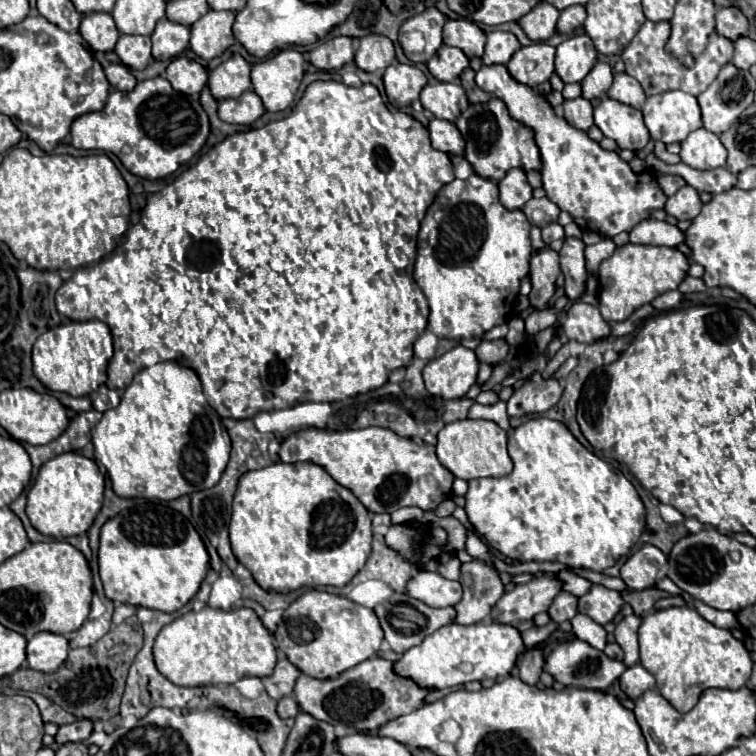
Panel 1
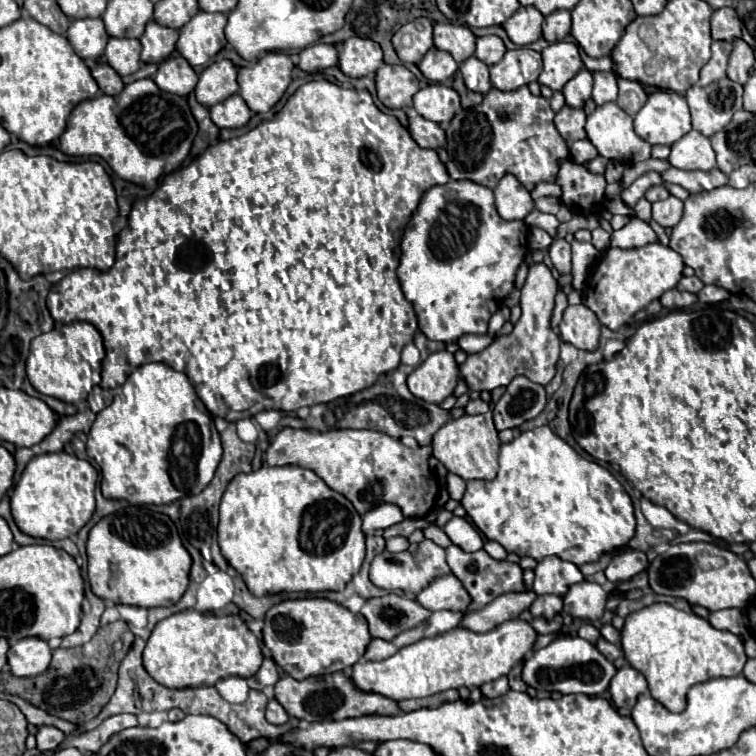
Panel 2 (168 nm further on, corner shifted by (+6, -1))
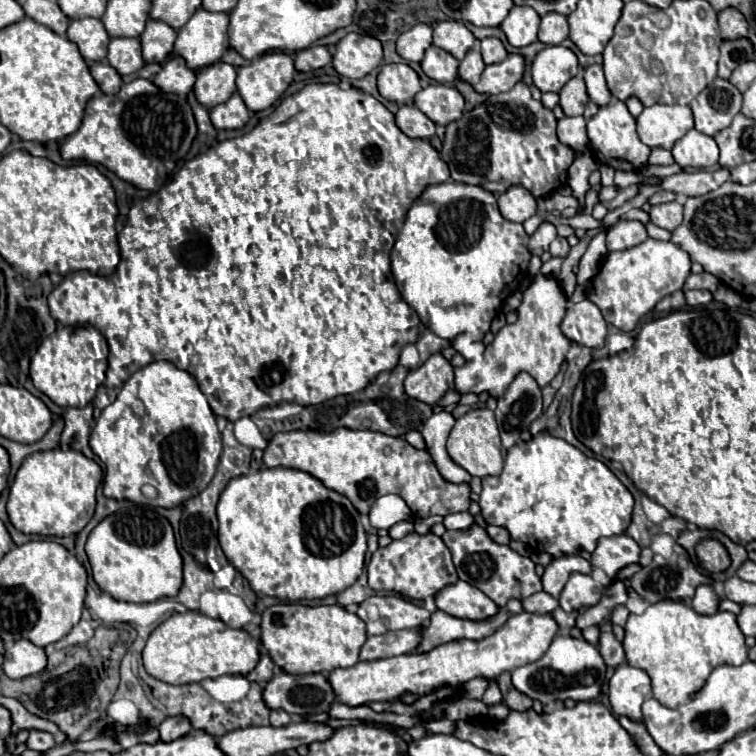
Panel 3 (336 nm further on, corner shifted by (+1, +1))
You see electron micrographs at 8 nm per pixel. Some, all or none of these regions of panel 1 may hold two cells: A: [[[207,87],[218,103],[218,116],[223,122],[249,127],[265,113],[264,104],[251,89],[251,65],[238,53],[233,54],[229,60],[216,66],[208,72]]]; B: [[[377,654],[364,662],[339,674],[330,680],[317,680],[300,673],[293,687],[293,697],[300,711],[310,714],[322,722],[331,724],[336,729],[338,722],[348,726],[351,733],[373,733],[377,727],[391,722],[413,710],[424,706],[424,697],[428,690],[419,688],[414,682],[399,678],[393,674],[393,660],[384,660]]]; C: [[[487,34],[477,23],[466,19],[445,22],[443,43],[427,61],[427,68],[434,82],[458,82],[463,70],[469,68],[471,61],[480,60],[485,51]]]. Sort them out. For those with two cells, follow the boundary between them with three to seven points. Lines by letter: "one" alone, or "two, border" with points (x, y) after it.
A: two, border (250, 89), (246, 89), (236, 97), (222, 99), (219, 102)
B: one
C: two, border (442, 43), (457, 47), (470, 61)

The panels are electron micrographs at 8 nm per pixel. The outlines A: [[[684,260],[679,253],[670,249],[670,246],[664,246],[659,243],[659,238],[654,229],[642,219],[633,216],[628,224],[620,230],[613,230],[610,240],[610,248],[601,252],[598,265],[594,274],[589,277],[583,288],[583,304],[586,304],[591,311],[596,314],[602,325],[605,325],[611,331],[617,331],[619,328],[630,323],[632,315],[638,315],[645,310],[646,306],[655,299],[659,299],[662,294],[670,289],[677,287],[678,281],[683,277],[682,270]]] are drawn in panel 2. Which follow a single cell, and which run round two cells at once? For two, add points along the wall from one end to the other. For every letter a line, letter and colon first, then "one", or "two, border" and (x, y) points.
A: two, border (658, 242), (649, 242), (642, 246), (630, 248), (610, 246)

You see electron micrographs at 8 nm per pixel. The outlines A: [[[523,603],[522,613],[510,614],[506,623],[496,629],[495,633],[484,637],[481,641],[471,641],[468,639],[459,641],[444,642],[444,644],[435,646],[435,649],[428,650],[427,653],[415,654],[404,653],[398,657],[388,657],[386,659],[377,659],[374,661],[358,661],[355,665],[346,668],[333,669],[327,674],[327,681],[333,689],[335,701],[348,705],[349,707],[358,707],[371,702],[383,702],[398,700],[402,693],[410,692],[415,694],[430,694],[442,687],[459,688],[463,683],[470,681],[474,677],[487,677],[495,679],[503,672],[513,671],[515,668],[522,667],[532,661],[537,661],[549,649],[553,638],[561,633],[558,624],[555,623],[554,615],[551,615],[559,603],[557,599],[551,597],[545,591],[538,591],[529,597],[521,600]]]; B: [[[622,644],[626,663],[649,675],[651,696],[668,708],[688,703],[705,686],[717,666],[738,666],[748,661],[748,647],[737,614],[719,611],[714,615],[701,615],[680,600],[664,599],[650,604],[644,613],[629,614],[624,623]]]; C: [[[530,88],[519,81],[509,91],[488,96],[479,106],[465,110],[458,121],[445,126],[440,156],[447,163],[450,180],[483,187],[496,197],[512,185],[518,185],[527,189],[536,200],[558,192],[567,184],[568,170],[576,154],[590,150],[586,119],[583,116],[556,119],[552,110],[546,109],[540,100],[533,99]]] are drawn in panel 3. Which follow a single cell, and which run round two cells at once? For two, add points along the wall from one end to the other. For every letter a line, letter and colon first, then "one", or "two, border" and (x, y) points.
A: two, border (523, 610), (537, 613), (548, 612), (550, 614)
B: one
C: two, border (558, 120), (555, 125), (556, 137), (576, 153)

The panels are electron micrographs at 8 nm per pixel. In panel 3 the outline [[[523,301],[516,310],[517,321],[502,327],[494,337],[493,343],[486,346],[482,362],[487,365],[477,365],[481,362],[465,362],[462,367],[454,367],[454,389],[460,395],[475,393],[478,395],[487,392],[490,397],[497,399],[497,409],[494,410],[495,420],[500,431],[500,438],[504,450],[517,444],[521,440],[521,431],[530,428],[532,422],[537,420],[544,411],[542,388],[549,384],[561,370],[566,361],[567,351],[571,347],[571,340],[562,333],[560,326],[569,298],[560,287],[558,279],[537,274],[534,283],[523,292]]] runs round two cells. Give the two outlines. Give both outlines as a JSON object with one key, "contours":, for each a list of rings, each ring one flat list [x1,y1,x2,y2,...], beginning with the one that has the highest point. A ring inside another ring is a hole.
{"contours":[[[537,274,534,283,523,292,523,301,516,310,517,321,502,327,493,343,486,346,482,362,465,362,462,367,454,367,454,389,460,395,487,392,490,397,503,396,511,382,519,373,529,373,540,388,549,384,566,361,571,340,562,333,560,326,569,298,560,287,558,279]],[[519,373,494,410,504,450,521,440,521,431,530,428,544,411,542,388,529,373]]]}

